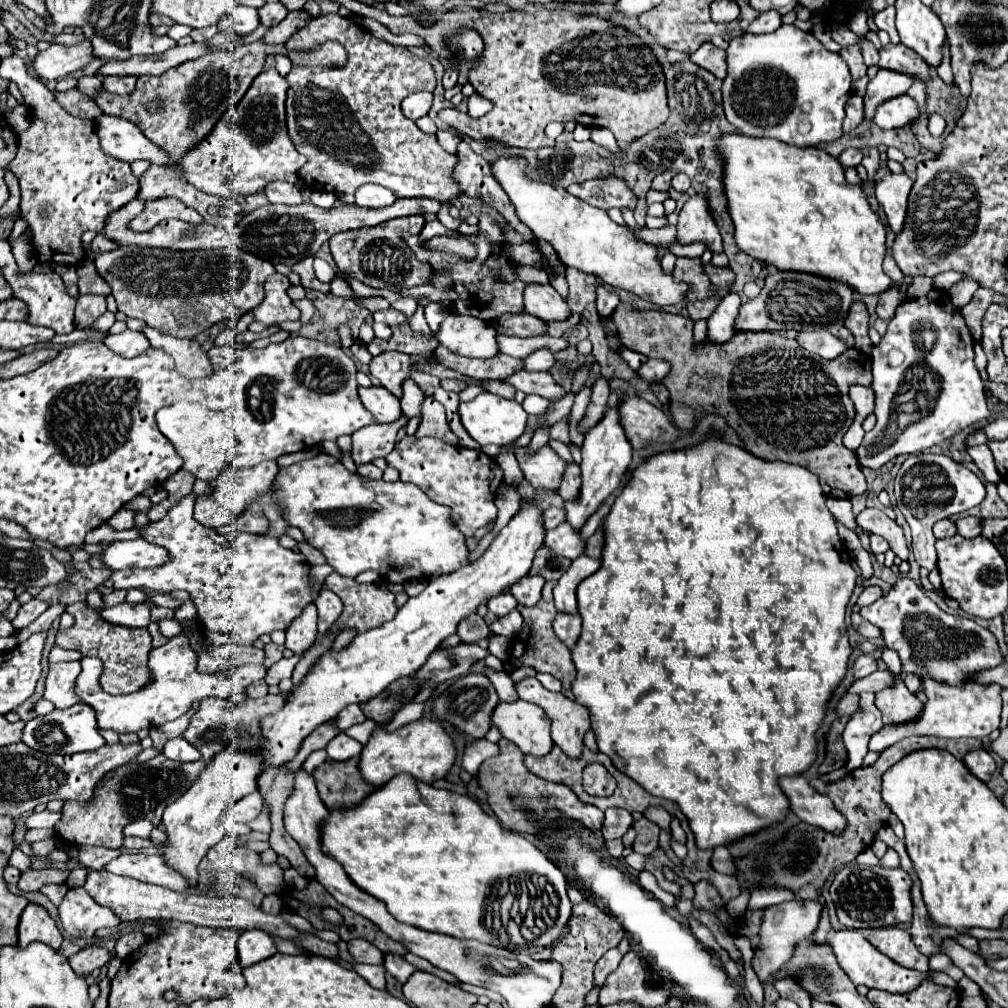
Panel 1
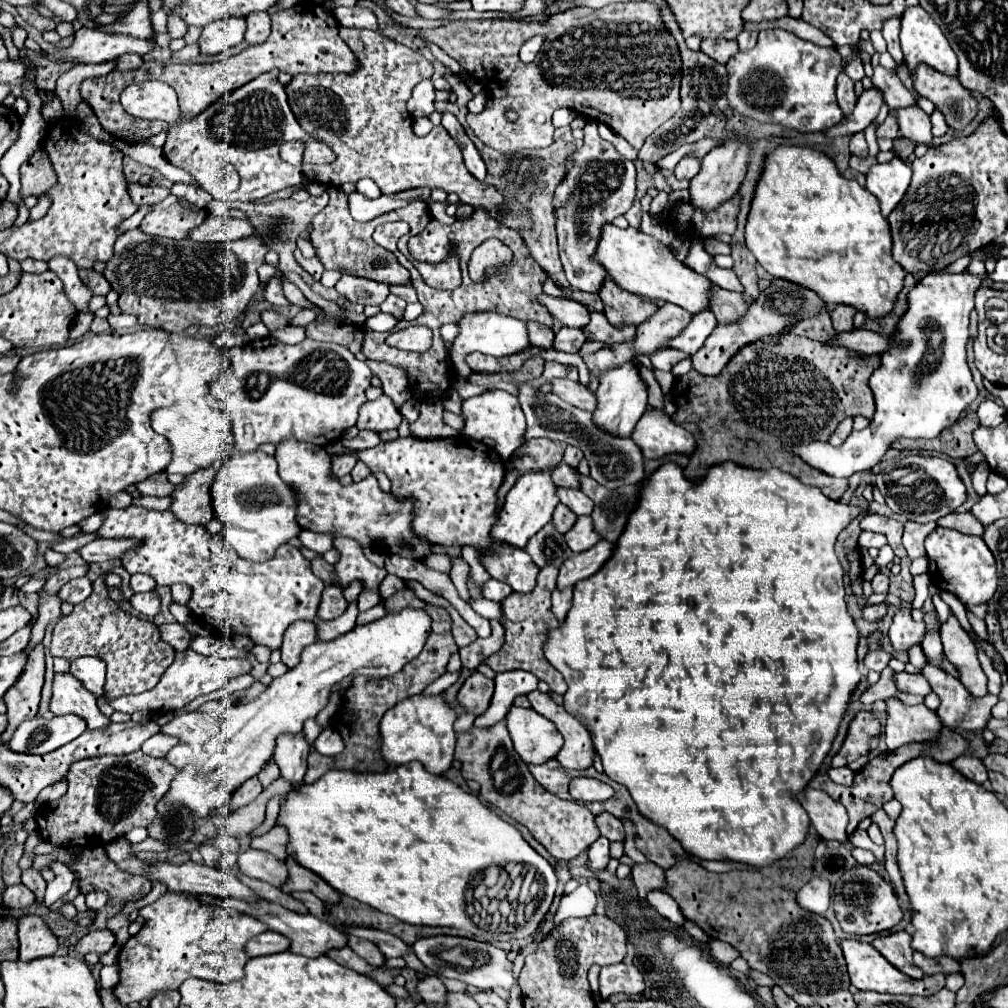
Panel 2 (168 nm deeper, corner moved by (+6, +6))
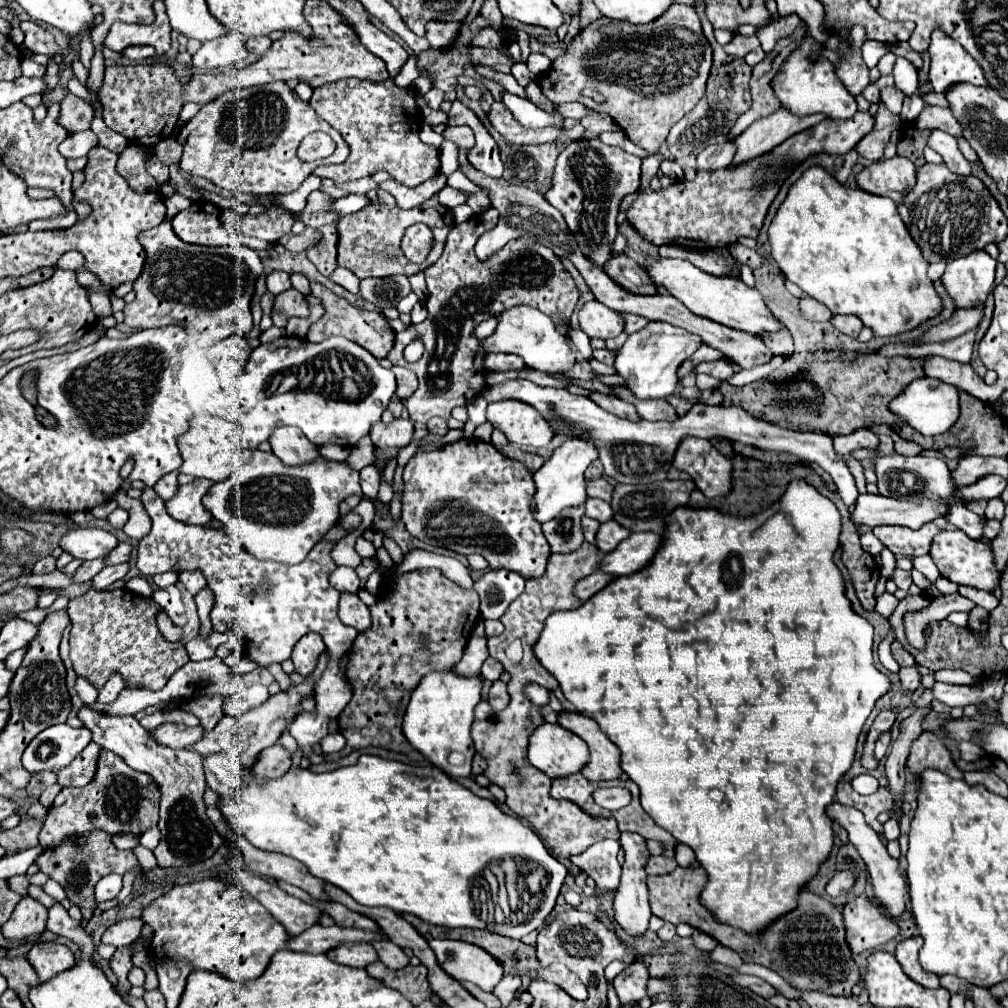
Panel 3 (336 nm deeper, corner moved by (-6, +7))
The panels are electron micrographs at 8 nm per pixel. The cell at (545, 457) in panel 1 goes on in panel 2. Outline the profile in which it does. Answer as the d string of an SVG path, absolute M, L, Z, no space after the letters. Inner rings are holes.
M559 463L553 471L553 479L557 487L571 487L571 489L579 489L581 481L579 475L575 475L575 471L567 465L567 463Z

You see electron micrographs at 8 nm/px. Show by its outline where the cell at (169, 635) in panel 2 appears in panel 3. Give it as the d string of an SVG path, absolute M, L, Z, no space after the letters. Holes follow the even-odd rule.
M211 632L209 636L201 636L197 634L193 640L189 640L185 644L187 652L189 652L189 658L191 660L201 660L201 658L211 658L215 656L215 650L219 644L227 642L227 634L221 634L221 632Z

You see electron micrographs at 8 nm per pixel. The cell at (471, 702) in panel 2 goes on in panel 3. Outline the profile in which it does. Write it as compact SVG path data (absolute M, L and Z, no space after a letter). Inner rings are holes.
M495 680L489 688L489 698L487 702L491 704L493 712L501 712L509 704L509 694L507 694L507 684L501 680Z

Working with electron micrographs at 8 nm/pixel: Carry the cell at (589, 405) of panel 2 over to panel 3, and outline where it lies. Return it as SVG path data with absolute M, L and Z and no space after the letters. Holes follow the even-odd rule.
M589 392L589 396L593 398L593 402L595 402L597 406L601 406L603 410L607 410L607 412L611 412L611 414L619 416L619 418L627 418L627 420L633 420L633 422L637 422L637 420L639 420L639 414L637 414L635 406L633 406L633 404L629 404L629 402L623 402L621 398L613 396L613 394Z

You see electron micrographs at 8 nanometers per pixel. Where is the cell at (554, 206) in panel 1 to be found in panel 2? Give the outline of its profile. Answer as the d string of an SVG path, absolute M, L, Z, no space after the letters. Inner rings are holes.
M605 225L595 259L605 267L605 271L615 279L615 283L619 283L619 287L635 295L675 303L691 315L709 309L713 283L707 277L683 265L681 261L677 261L675 255L671 255L671 251L665 245L661 245L655 237L645 235L633 227L619 229L615 225Z

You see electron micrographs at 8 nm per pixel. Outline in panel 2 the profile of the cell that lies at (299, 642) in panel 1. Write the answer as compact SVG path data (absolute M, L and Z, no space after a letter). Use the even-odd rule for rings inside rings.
M299 621L293 623L283 637L283 645L281 645L281 663L285 663L289 669L295 667L299 663L299 655L303 651L303 647L311 645L317 641L315 635L315 627L313 623L307 621Z

